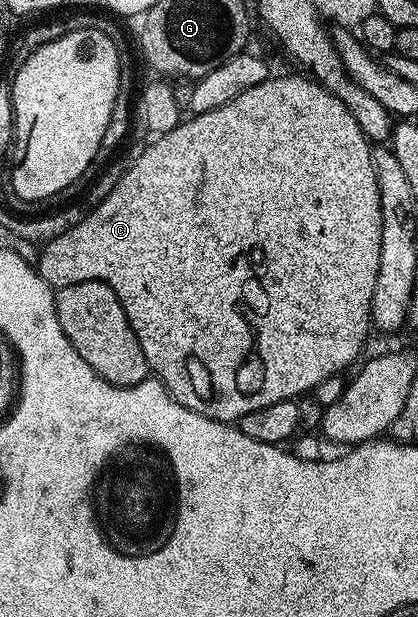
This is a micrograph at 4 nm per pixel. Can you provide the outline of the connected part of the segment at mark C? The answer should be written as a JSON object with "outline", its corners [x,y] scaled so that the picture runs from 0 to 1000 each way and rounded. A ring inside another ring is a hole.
{"outline":[[[653,120],[636,131],[608,138],[608,144],[589,144],[589,151],[579,151],[560,164],[550,164],[522,177],[502,177],[502,183],[483,183],[481,186],[459,186],[443,191],[423,206],[407,209],[395,219],[371,220],[361,230],[364,233],[354,240],[347,237],[337,243],[335,253],[321,261],[321,267],[311,267],[311,274],[301,274],[301,280],[292,280],[282,300],[273,300],[273,306],[263,306],[263,313],[254,321],[227,331],[218,337],[220,342],[213,340],[201,353],[182,360],[177,366],[158,371],[158,378],[122,387],[103,405],[93,408],[91,438],[96,447],[127,468],[177,462],[179,457],[215,455],[218,452],[251,457],[280,476],[282,488],[289,489],[292,501],[299,502],[301,514],[309,517],[309,524],[340,559],[349,585],[356,596],[368,603],[371,613],[380,614],[402,629],[407,639],[438,660],[476,673],[490,673],[498,679],[517,679],[526,686],[572,682],[589,669],[608,669],[608,663],[627,663],[636,656],[656,656],[656,650],[734,642],[739,637],[754,635],[756,627],[770,618],[780,618],[780,611],[823,605],[823,600],[859,579],[861,567],[868,566],[871,554],[880,549],[880,536],[885,538],[890,520],[895,462],[904,455],[904,423],[914,410],[914,339],[909,335],[909,321],[904,319],[904,293],[890,266],[895,238],[866,216],[866,209],[856,209],[856,196],[847,196],[833,172],[809,157],[799,157],[799,151],[782,147],[773,135],[744,125],[725,128],[718,122]]]}

